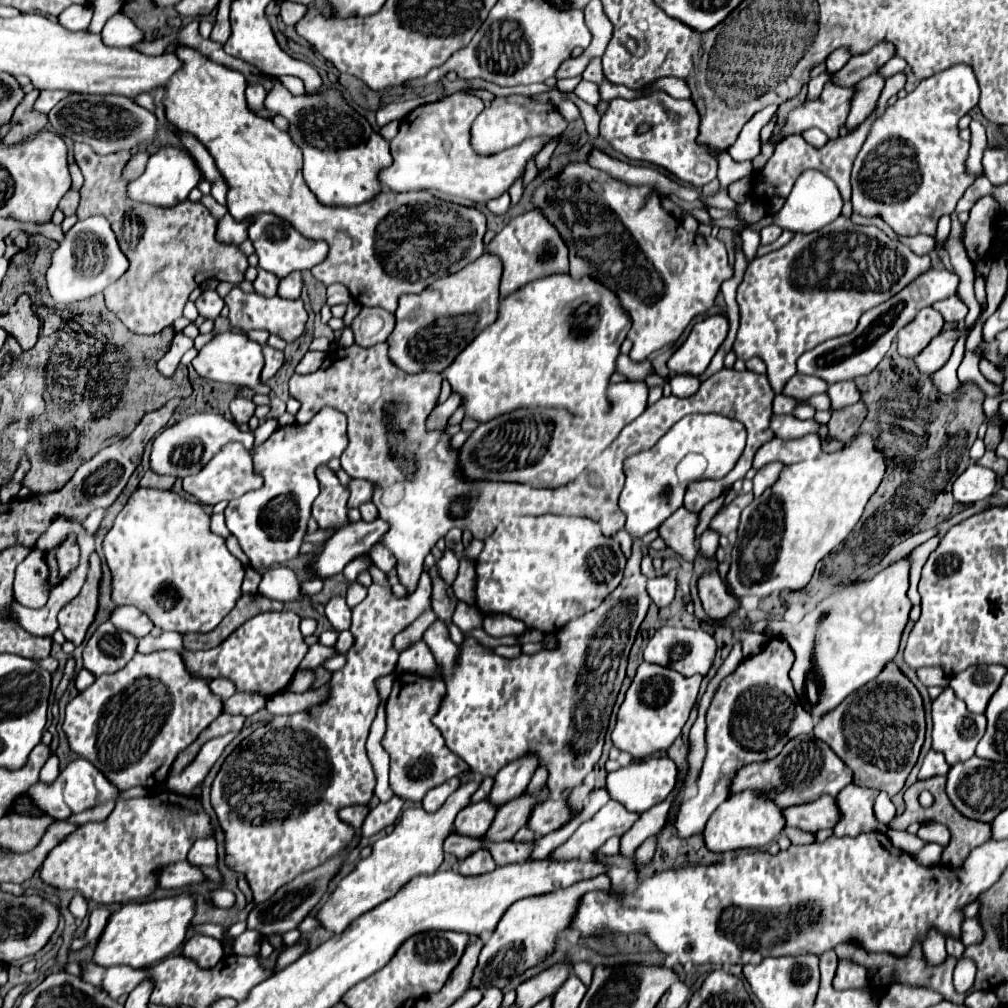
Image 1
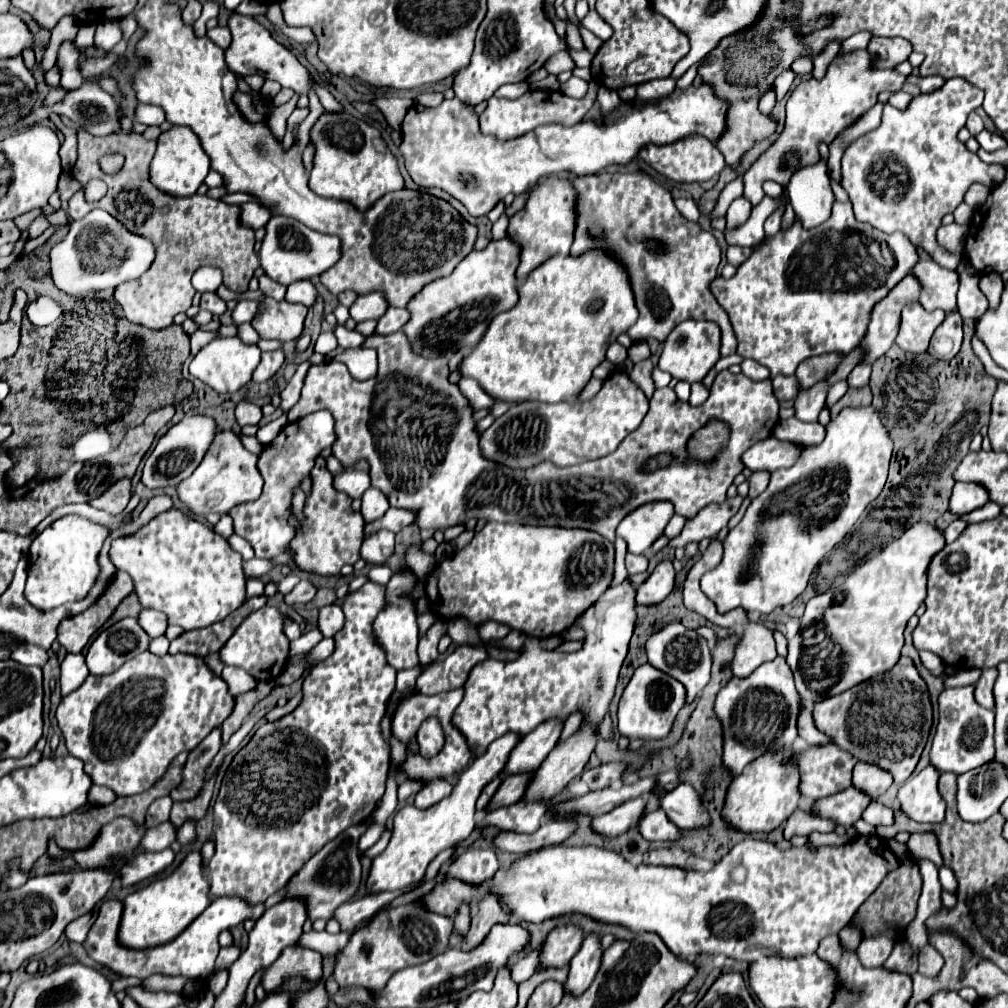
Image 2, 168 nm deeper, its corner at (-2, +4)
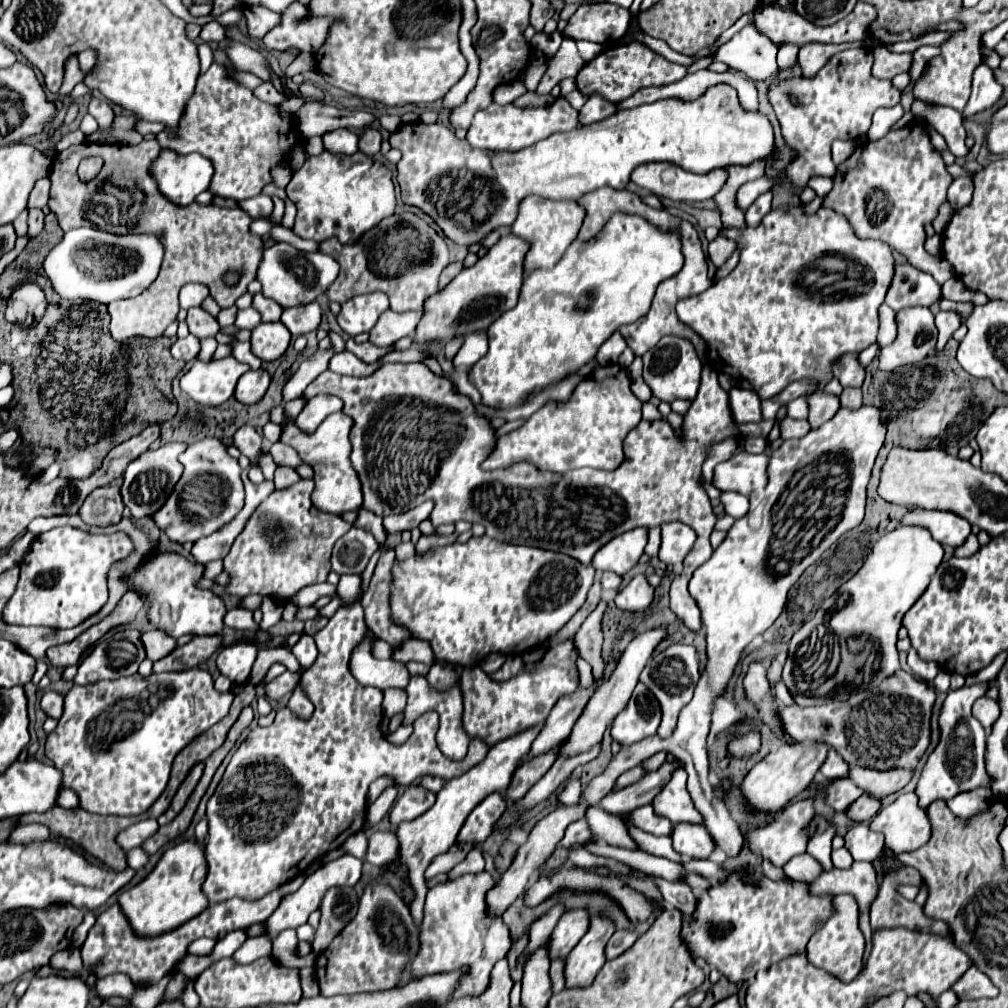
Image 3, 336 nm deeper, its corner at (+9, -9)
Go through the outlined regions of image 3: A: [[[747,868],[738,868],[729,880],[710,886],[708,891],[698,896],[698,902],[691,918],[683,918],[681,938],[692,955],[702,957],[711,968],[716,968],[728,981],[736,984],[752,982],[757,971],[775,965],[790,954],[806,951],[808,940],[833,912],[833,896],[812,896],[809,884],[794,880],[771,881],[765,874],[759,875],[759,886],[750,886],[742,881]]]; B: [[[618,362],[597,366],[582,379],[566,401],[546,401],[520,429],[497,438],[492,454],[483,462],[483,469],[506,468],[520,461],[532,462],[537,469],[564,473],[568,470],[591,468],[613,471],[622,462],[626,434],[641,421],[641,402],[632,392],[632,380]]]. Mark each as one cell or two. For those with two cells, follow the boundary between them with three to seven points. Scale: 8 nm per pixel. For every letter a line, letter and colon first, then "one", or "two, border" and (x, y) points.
A: one
B: one

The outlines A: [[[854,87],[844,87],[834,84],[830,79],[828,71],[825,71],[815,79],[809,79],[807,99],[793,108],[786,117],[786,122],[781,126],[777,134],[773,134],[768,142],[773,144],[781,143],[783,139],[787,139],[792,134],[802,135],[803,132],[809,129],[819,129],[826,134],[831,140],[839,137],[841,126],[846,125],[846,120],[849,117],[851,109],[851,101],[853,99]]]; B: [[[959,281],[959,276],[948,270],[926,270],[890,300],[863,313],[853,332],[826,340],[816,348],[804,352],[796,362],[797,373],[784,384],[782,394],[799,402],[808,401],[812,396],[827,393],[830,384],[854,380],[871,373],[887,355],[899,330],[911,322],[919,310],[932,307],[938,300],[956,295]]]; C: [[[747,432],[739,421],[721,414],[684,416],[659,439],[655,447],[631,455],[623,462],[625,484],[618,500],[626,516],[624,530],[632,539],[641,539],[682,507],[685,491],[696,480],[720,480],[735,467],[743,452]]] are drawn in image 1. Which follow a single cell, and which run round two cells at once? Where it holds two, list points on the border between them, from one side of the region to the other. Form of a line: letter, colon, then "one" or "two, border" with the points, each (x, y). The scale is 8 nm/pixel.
A: two, border (829, 78), (824, 83), (817, 97), (806, 100)
B: two, border (797, 373), (814, 375), (828, 385)
C: one

